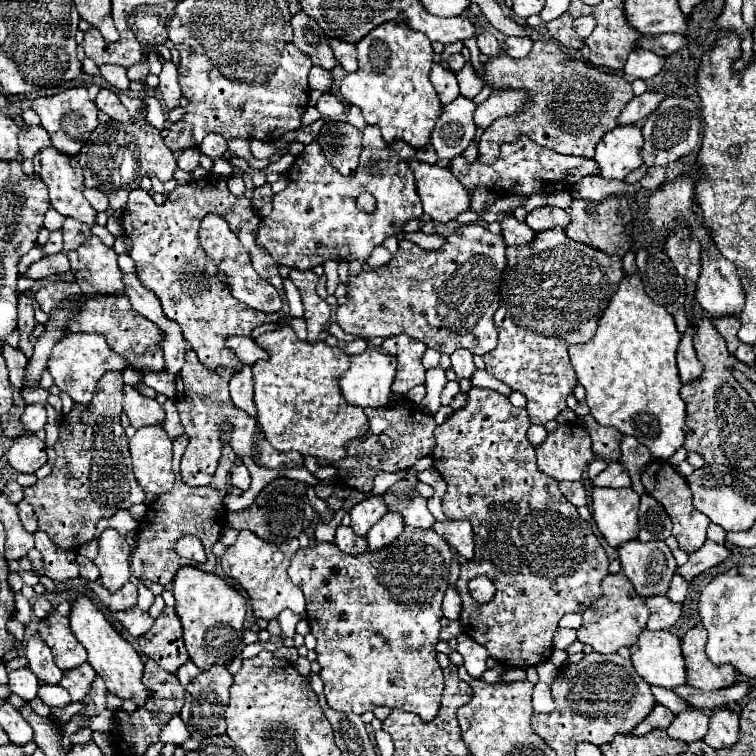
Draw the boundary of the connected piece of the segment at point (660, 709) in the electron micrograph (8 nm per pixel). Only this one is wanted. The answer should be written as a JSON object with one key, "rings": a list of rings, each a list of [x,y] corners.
{"rings":[[[655,705],[655,709],[647,715],[647,719],[641,721],[641,723],[635,727],[635,731],[631,731],[631,735],[643,737],[643,735],[647,735],[647,733],[653,731],[653,729],[667,729],[667,727],[671,725],[673,717],[675,717],[675,715],[673,715],[667,707]]]}

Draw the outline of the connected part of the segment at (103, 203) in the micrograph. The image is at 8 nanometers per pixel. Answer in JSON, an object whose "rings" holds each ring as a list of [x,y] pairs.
{"rings":[[[85,189],[85,197],[93,205],[95,211],[107,211],[109,209],[107,195],[103,191],[99,191],[99,189]]]}

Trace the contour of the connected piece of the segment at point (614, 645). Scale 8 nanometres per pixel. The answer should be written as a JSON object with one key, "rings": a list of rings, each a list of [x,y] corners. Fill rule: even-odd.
{"rings":[[[609,573],[601,581],[601,589],[601,599],[583,613],[583,627],[577,631],[577,639],[585,645],[591,645],[597,653],[617,653],[619,647],[631,647],[633,643],[637,643],[637,637],[645,629],[645,623],[649,619],[649,609],[633,591],[633,585],[629,583],[629,579],[625,579],[623,573]]]}

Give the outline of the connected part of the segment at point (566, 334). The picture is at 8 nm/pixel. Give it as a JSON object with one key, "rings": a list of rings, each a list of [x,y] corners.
{"rings":[[[561,227],[537,233],[531,243],[507,247],[501,305],[495,313],[499,343],[483,361],[491,375],[527,397],[531,423],[545,425],[567,407],[565,399],[577,383],[567,349],[595,335],[597,321],[623,277],[623,257],[577,245]]]}

